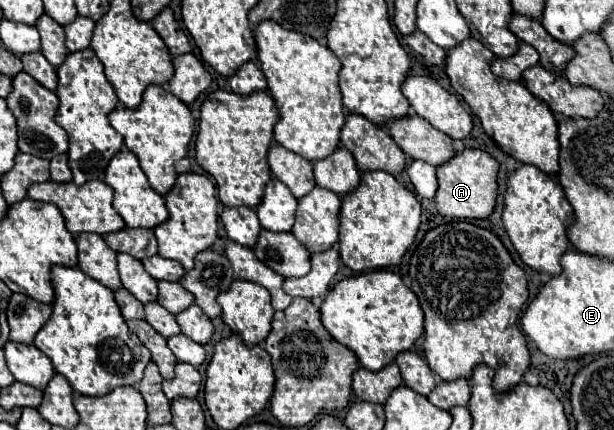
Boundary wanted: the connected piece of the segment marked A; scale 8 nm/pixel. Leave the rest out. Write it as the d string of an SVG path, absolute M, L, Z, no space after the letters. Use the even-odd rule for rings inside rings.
M464 150L456 154L450 162L438 166L438 192L436 208L444 218L458 220L484 220L492 214L498 196L498 162L484 150Z

